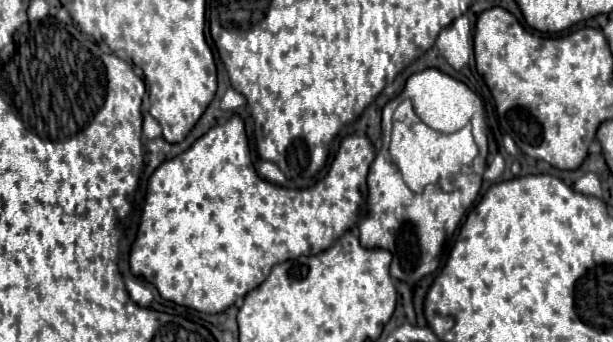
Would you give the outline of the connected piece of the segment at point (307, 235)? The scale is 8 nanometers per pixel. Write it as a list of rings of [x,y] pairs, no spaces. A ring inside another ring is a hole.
[[[232,115],[224,125],[214,125],[190,149],[186,149],[184,153],[176,155],[170,161],[164,161],[152,173],[148,187],[146,187],[146,201],[144,201],[138,233],[136,233],[136,239],[132,243],[132,251],[130,251],[130,269],[132,269],[134,275],[142,273],[142,277],[146,281],[154,283],[158,293],[168,301],[174,301],[178,305],[192,307],[192,309],[198,309],[198,311],[204,311],[204,313],[226,311],[230,305],[234,305],[236,297],[244,297],[248,291],[256,289],[266,279],[272,265],[286,261],[286,259],[300,257],[300,255],[316,255],[316,253],[328,249],[344,231],[348,231],[352,225],[356,225],[356,213],[364,207],[364,195],[358,187],[366,187],[366,175],[368,175],[372,161],[374,161],[374,147],[370,143],[370,139],[362,137],[362,135],[348,135],[348,137],[342,139],[340,149],[338,149],[338,153],[336,153],[336,157],[330,165],[330,171],[322,181],[318,181],[316,185],[312,185],[308,189],[286,189],[286,187],[280,187],[280,185],[274,185],[274,183],[262,179],[256,173],[256,169],[252,167],[252,161],[250,161],[250,153],[248,153],[248,139],[246,139],[246,133],[244,133],[244,123],[242,123],[240,115]]]

